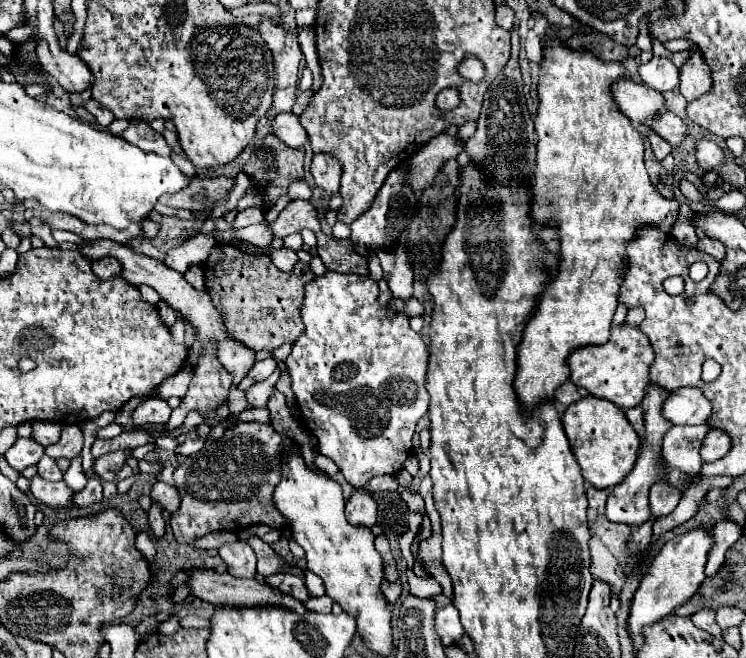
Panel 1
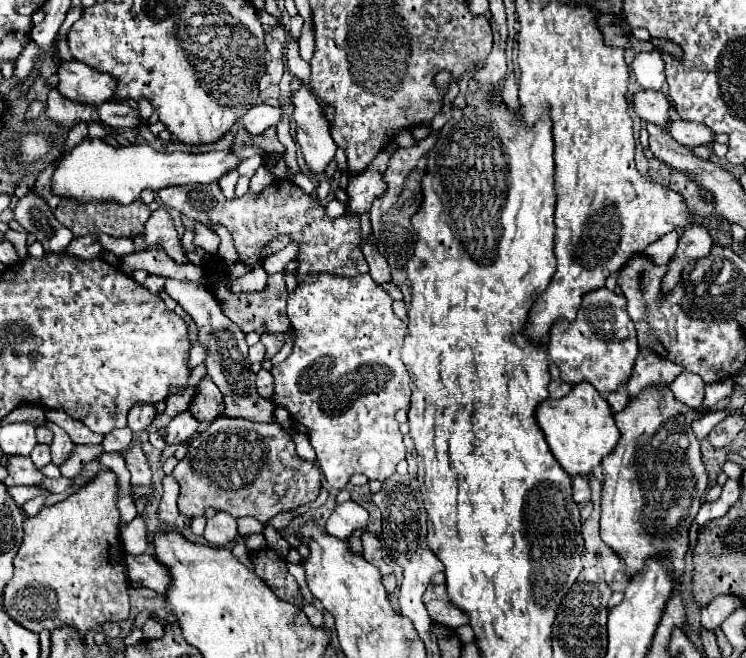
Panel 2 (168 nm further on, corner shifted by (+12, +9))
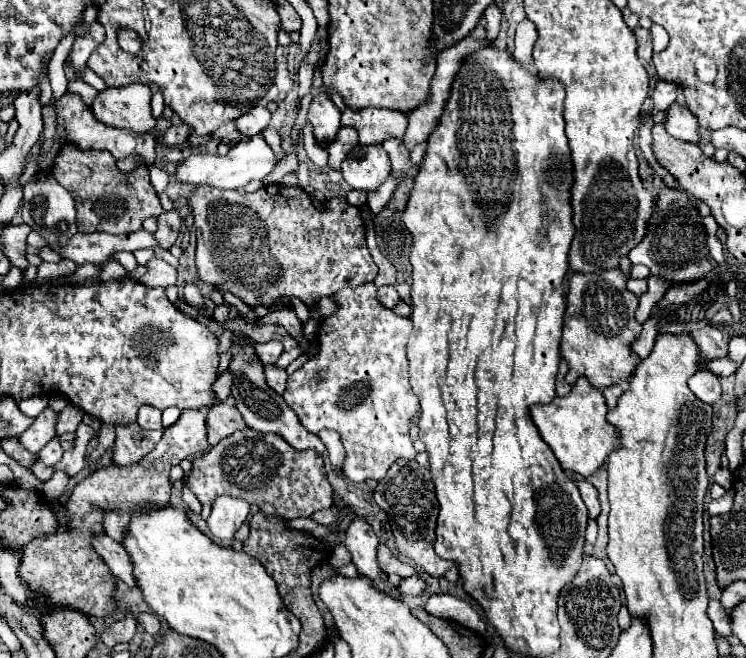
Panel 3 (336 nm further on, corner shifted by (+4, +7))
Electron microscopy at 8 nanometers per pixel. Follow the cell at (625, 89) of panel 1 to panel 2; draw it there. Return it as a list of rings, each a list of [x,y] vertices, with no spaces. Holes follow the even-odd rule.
[[[652,89],[636,91],[632,95],[632,107],[634,107],[634,113],[648,123],[664,125],[670,119],[670,113],[668,113],[670,103],[660,91],[652,91]]]

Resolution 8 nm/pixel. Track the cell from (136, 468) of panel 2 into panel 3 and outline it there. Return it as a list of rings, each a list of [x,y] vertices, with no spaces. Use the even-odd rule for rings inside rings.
[[[128,423],[128,427],[116,427],[116,441],[114,441],[114,461],[118,465],[132,465],[142,461],[148,451],[160,441],[162,433],[144,431],[138,423]]]

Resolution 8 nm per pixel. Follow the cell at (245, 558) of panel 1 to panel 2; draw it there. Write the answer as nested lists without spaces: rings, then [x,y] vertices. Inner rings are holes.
[[[218,511],[212,519],[208,519],[206,529],[204,529],[204,539],[212,547],[226,547],[238,537],[236,531],[236,519],[230,513]]]

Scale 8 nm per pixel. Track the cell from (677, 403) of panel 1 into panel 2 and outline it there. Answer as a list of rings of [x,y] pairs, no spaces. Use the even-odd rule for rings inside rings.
[[[684,371],[674,379],[674,383],[670,385],[670,391],[672,391],[676,401],[694,409],[704,399],[704,381],[700,375]]]

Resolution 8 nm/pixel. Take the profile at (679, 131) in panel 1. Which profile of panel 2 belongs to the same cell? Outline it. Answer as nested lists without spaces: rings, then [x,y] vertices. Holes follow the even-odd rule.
[[[670,119],[666,129],[674,141],[678,141],[680,145],[686,145],[690,149],[696,145],[712,143],[712,137],[714,137],[714,133],[708,127],[698,125],[698,123],[690,123],[684,119]]]

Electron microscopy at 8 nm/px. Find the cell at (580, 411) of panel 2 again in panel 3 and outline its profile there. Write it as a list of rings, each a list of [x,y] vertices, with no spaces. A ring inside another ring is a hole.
[[[580,377],[566,397],[556,397],[548,405],[532,405],[530,417],[538,427],[542,439],[548,443],[562,469],[568,473],[592,475],[606,463],[606,457],[618,447],[618,431],[606,421],[606,401],[600,389],[592,387],[588,379]]]

